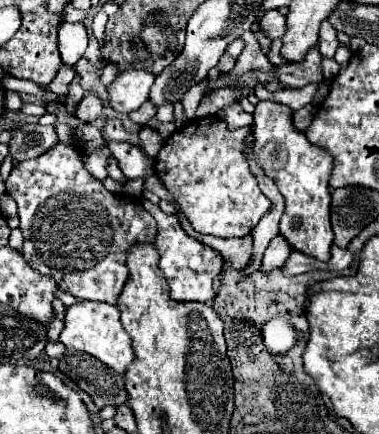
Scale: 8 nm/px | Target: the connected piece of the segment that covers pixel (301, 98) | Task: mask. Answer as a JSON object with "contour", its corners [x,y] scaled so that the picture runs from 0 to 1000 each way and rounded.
{"contour":[[[802,198],[797,207],[739,207],[739,212],[707,212],[702,203],[681,203],[675,221],[686,230],[718,230],[718,235],[734,235],[734,240],[755,240],[760,249],[770,253],[786,253],[807,240],[823,235],[828,226],[828,212],[834,212],[839,198]]]}

